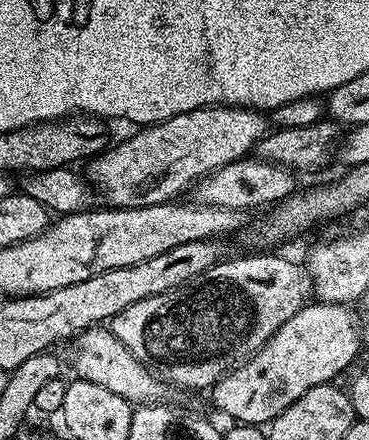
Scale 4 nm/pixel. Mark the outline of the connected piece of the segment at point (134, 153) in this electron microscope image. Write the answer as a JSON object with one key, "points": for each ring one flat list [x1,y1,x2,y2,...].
{"points":[[213,106,211,108,195,108,190,110,186,114,174,114,174,118,166,118,162,122,157,124,150,124,141,127,139,130,133,134,129,140,124,140,121,144,113,143,111,146,104,149,103,152,98,156,93,156,87,161,86,167,88,167,88,172,86,171,86,179,89,184,92,185,93,189,104,199,103,203,105,205,114,208,141,208,142,206,154,206,155,204,166,204,175,201,184,191,191,189,203,176,209,176,214,170,218,170,222,166,226,166,230,162,235,160,245,159,255,149,256,143,262,139,262,137,267,136,270,131,270,120,263,111,254,108,237,108,235,106,220,107]]}

